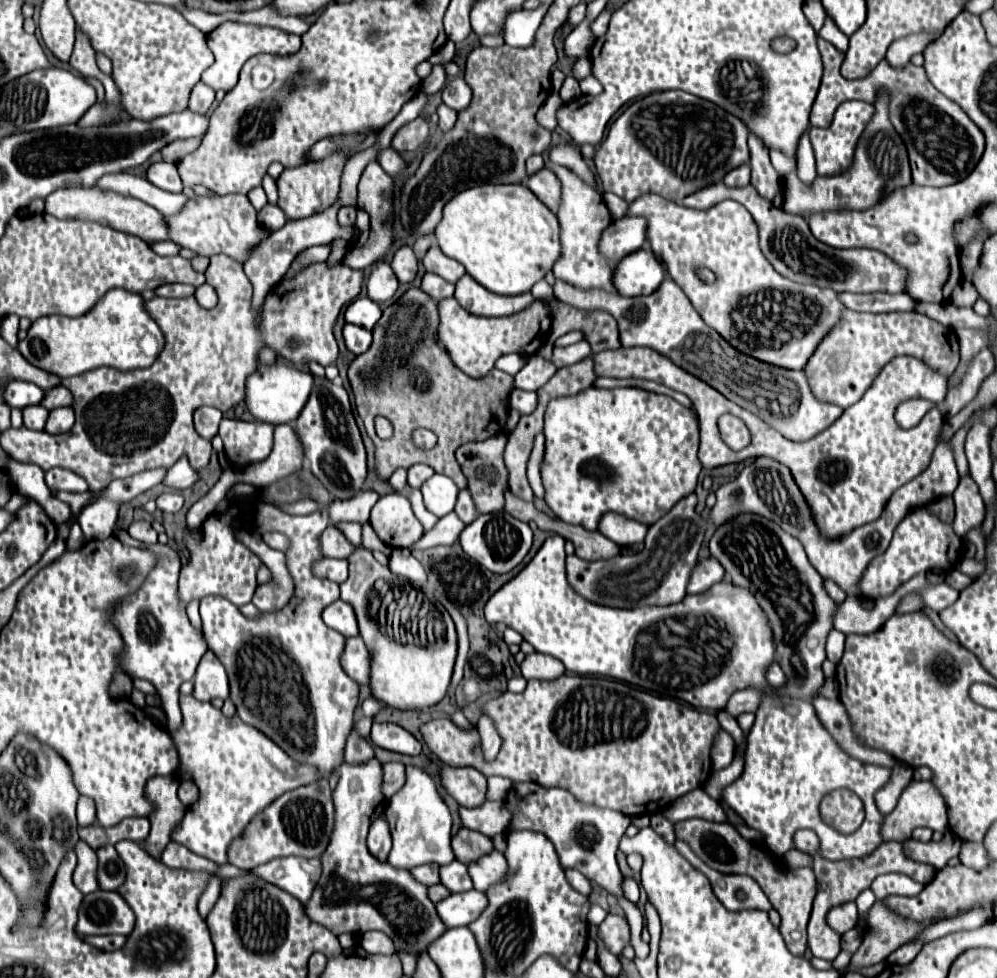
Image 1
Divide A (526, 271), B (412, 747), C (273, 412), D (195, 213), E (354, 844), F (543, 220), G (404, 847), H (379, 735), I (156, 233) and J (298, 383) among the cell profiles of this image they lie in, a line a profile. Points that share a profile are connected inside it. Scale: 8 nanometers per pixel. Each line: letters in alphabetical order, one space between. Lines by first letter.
A F
B H
C J
D
E
G
I

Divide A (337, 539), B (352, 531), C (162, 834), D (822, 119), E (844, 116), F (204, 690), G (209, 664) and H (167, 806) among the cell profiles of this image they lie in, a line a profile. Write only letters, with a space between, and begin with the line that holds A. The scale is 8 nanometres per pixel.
A
B
C H
D
E
F G

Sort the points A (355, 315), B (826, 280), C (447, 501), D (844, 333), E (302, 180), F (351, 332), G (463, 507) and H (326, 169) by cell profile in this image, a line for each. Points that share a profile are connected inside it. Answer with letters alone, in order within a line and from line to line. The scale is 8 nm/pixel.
A
B
C
D
E H
F
G

